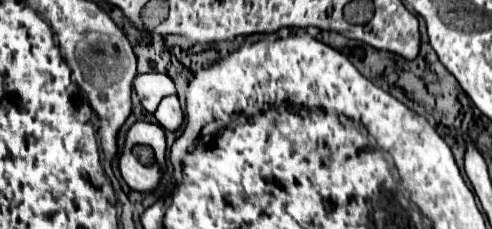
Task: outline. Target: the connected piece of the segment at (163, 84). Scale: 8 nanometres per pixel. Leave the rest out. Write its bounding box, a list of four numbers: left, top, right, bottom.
[135,73,175,113]

